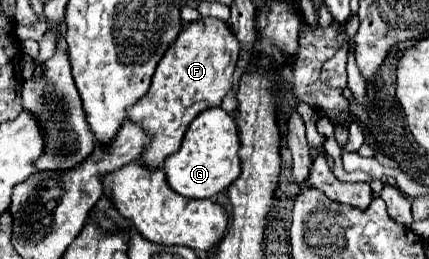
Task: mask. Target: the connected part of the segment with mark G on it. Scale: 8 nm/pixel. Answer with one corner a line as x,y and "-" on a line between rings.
220,107
206,109
190,123
182,147
164,161
164,173
170,189
190,199
210,199
216,193
228,189
240,175
238,149
240,141
234,117

